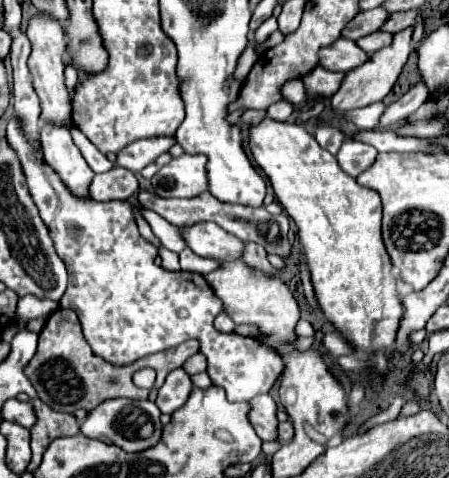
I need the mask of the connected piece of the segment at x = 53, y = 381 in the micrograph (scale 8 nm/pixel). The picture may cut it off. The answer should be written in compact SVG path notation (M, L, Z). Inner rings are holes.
M56 310L44 324L44 330L40 332L38 338L38 346L32 362L28 362L28 366L24 366L24 374L28 374L32 386L36 388L38 398L52 406L54 410L60 412L74 412L78 408L82 410L92 410L96 404L108 400L108 398L136 398L136 400L146 400L148 398L148 390L140 390L132 384L132 374L144 366L154 368L158 378L156 378L156 388L160 388L164 384L164 378L180 368L184 364L184 360L192 354L196 354L200 348L198 340L188 340L172 350L164 350L164 352L156 352L156 354L148 354L128 366L112 366L110 362L104 362L104 358L96 356L92 352L92 348L88 346L82 328L80 328L80 320L76 316L74 310Z

